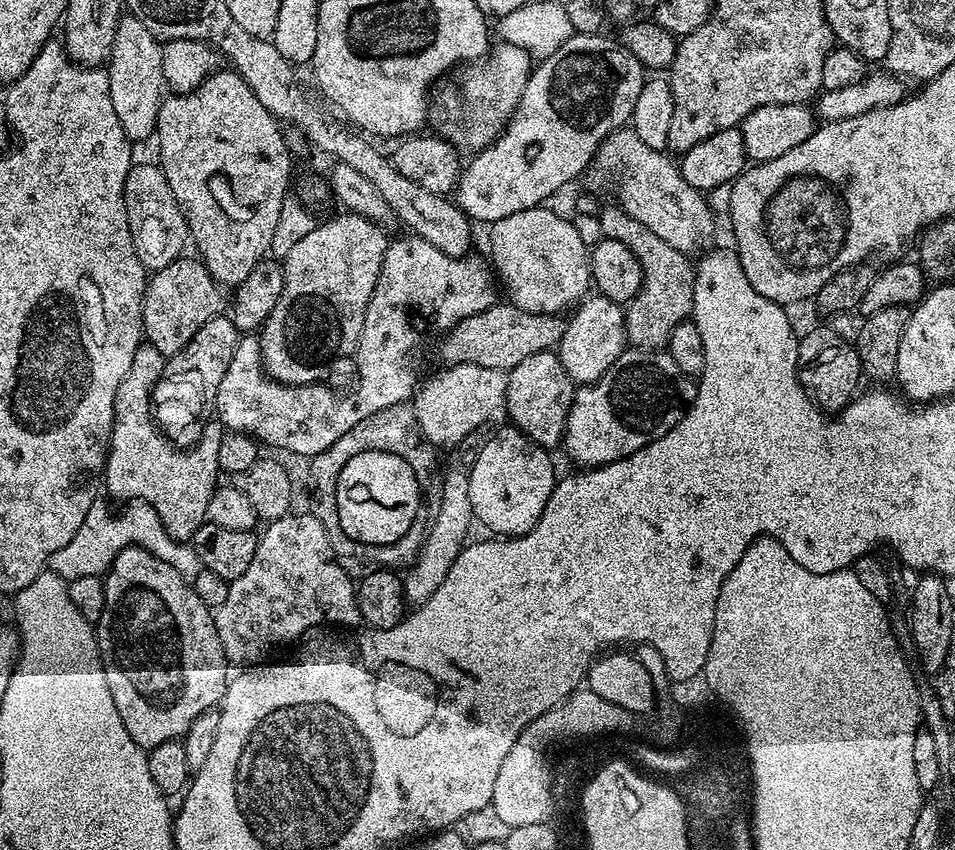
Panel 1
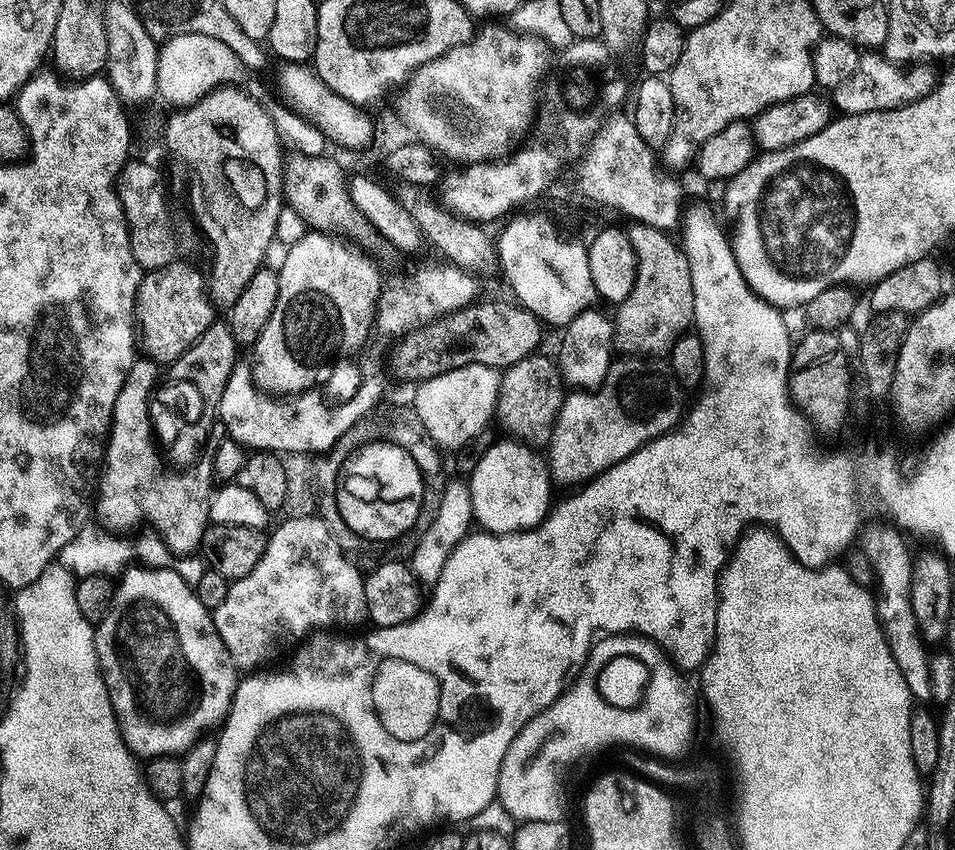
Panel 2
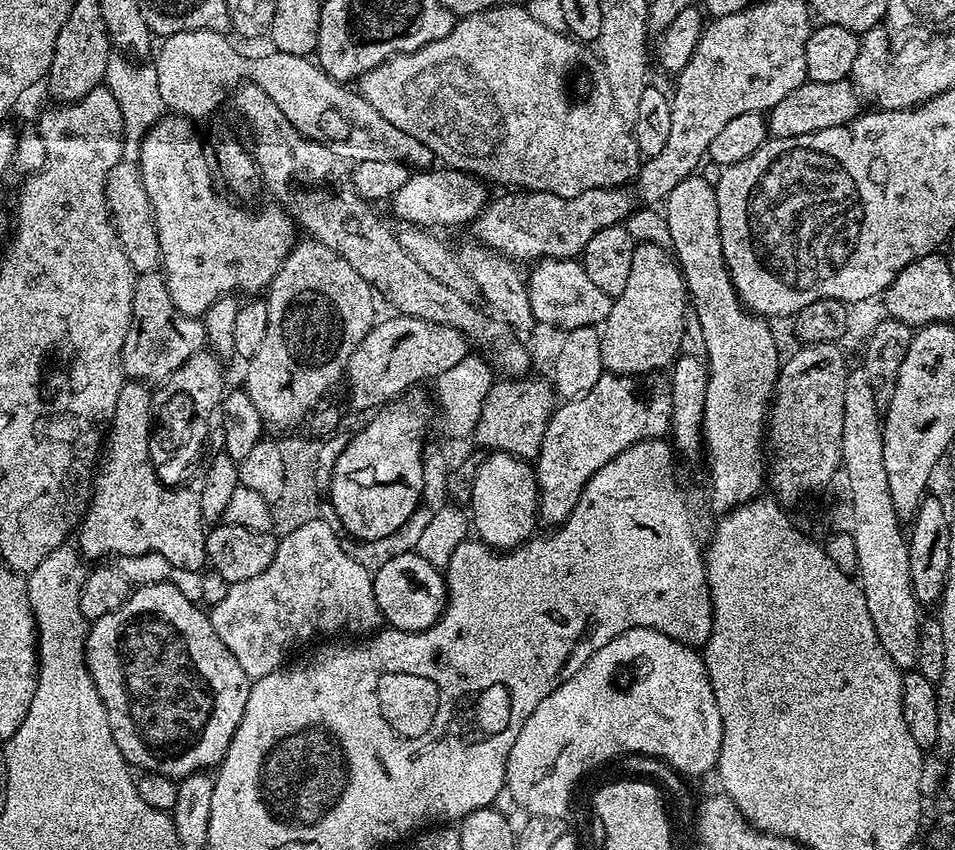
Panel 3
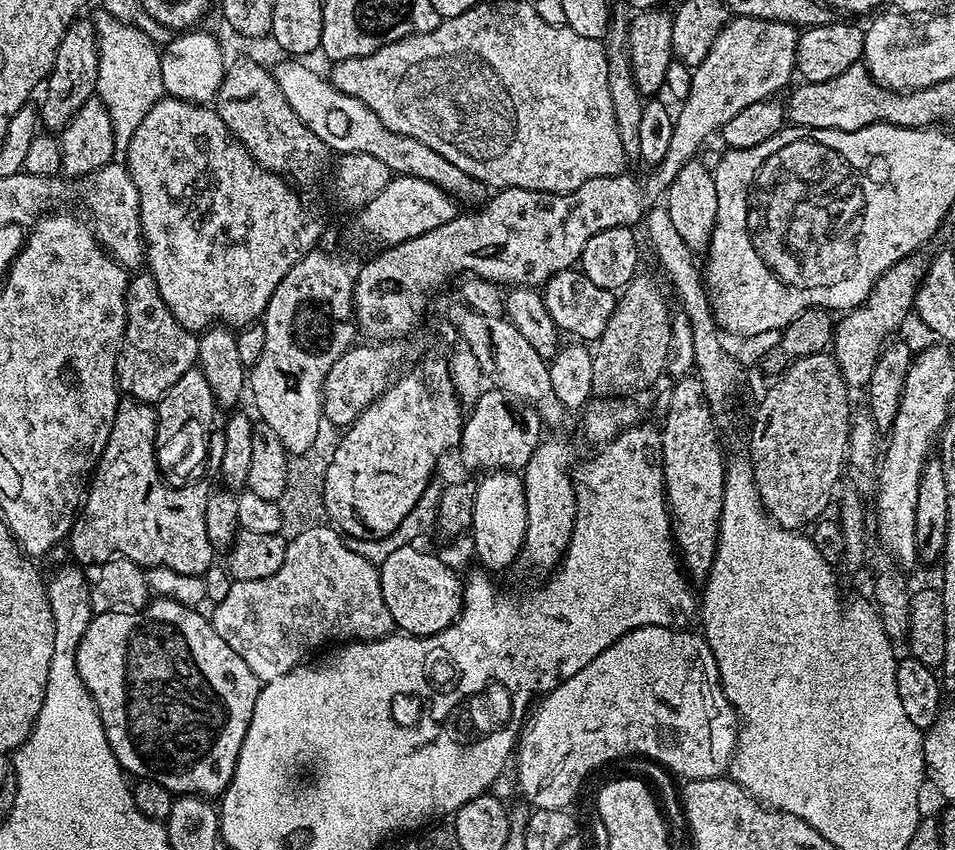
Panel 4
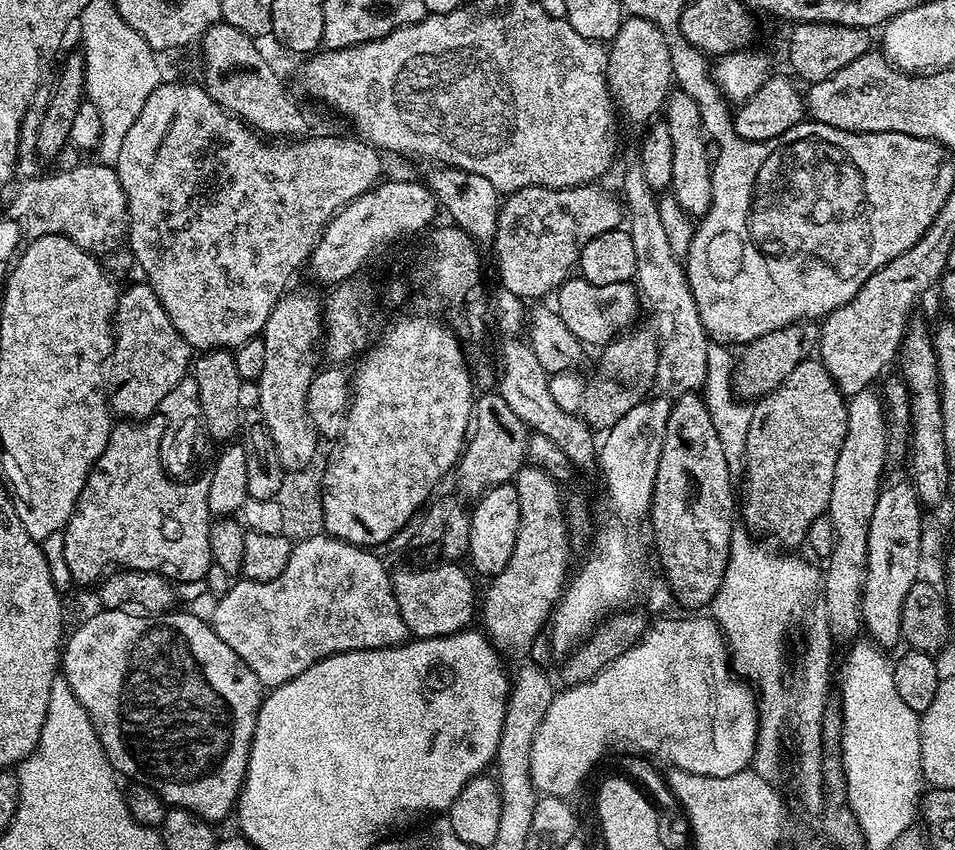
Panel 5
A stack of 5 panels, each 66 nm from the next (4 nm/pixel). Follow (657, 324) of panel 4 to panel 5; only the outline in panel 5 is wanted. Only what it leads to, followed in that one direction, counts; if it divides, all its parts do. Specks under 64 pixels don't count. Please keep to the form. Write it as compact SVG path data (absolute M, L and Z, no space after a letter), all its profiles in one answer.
M633 327L616 337L610 344L603 345L596 373L585 383L582 406L579 415L593 430L613 428L634 406L645 403L648 391L653 391L658 370L658 345L656 334L651 327Z

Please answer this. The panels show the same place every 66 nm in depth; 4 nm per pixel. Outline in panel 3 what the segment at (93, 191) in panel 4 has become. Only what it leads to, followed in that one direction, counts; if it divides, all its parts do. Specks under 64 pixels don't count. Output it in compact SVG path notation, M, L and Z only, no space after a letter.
M123 159L118 162L118 166L110 170L106 178L106 202L122 250L126 258L130 258L133 268L137 273L157 271L161 267L161 262L156 223L150 206L150 198L146 198L146 186L142 184L142 174L137 161Z

